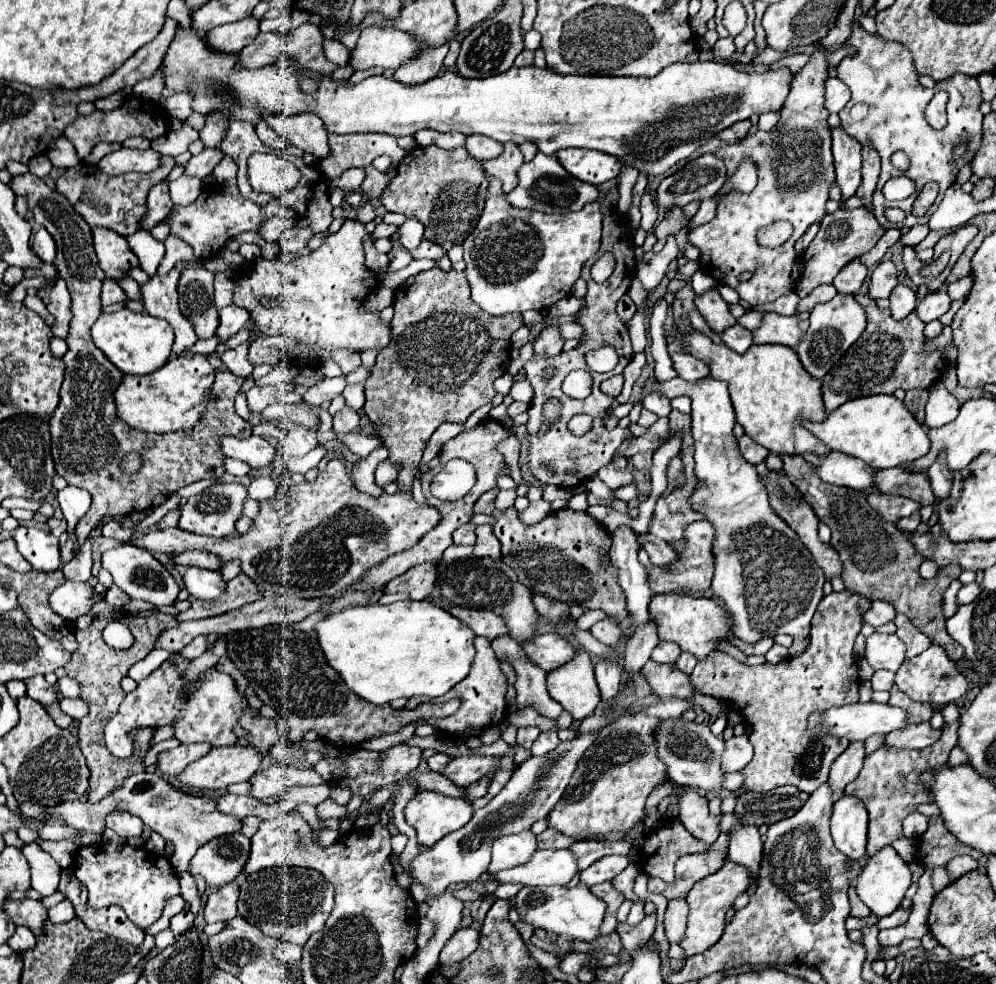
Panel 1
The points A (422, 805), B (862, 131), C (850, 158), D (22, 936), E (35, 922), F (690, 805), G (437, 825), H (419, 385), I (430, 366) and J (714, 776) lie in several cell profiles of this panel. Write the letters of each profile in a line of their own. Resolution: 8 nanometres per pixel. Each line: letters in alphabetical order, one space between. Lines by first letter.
A G
B
C
D
E
F
H I
J

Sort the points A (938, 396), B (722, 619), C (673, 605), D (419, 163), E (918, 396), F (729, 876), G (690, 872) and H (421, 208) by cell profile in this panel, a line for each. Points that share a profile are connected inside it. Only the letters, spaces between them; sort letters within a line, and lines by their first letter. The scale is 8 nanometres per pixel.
A
B C
D H
E
F
G

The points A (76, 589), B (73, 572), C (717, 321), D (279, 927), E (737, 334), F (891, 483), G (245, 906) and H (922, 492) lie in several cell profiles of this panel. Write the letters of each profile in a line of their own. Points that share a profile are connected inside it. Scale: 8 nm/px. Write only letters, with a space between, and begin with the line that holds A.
A
B
C
D G
E
F H

